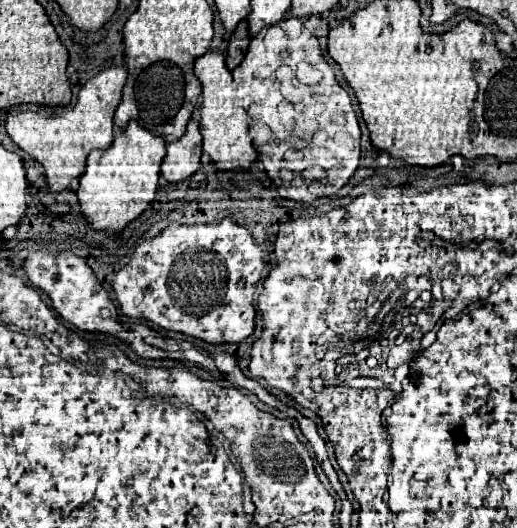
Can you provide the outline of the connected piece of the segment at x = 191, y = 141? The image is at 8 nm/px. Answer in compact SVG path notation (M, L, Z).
M190 119L184 135L180 139L174 139L166 147L166 157L162 161L162 175L168 183L178 183L190 177L200 167L200 155L202 155L202 135L198 119Z

